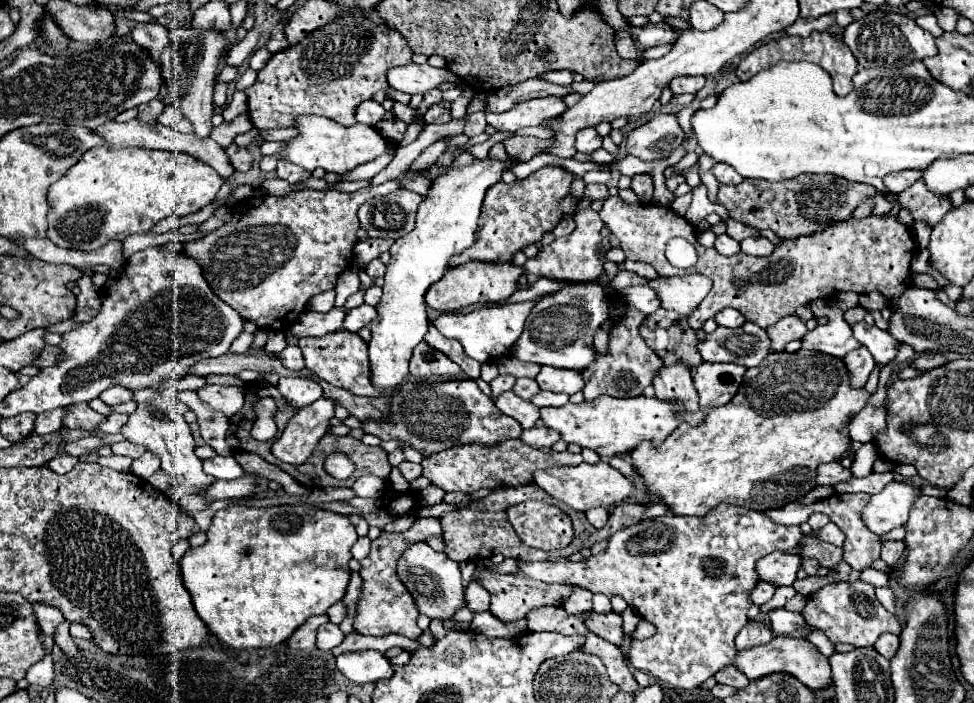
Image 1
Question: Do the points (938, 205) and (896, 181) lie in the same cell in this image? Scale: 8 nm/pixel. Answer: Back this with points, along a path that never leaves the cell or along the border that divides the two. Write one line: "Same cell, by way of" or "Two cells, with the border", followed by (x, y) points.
Two cells, with the border (892, 196), (907, 190), (917, 180), (921, 179)

